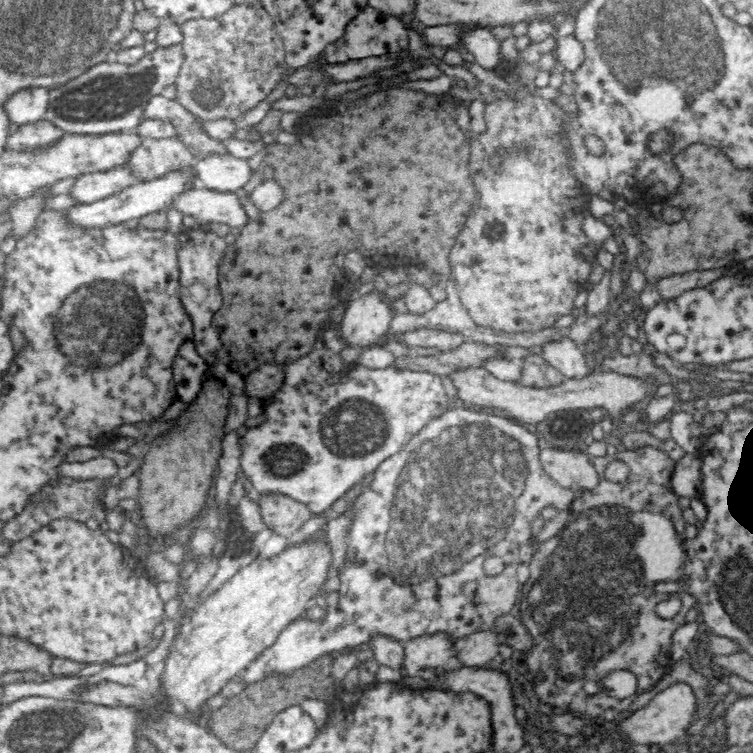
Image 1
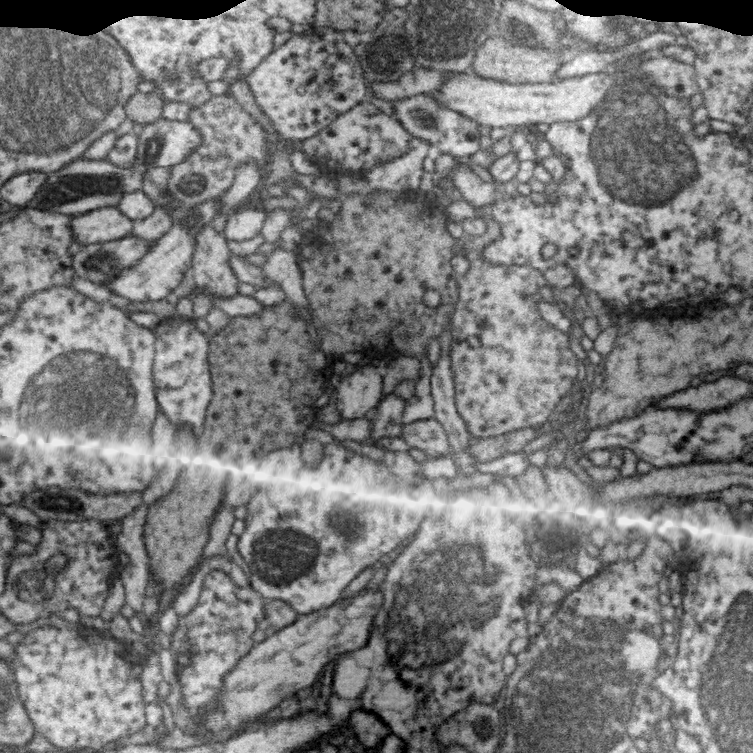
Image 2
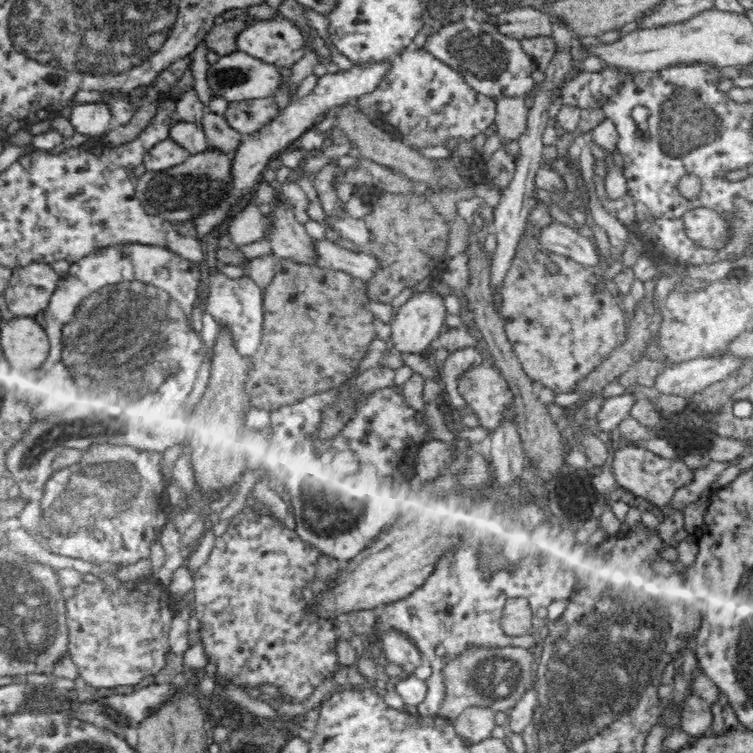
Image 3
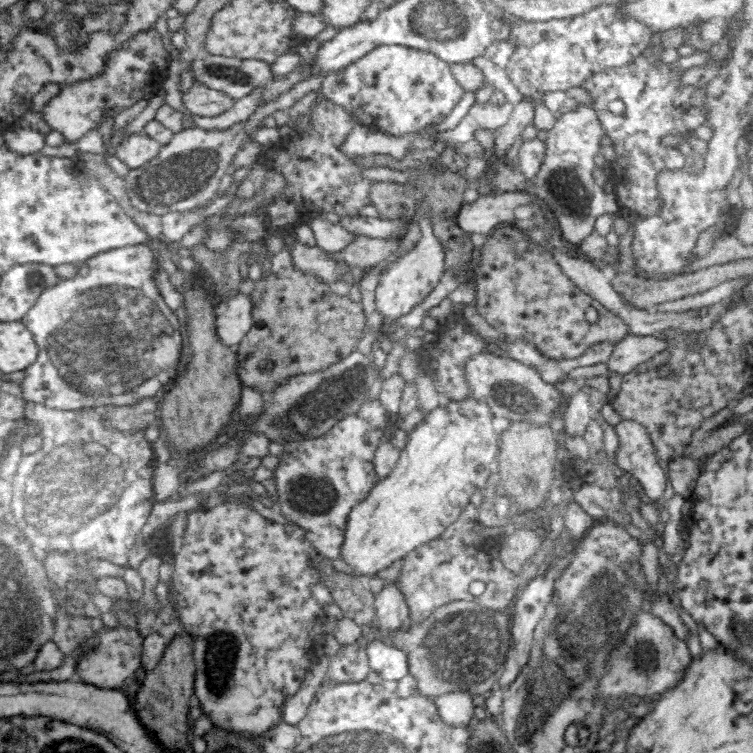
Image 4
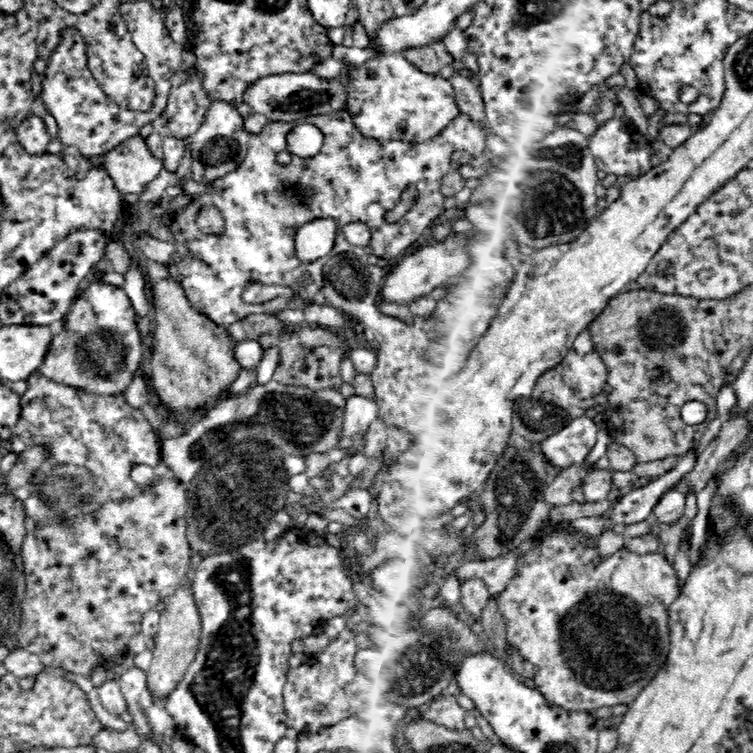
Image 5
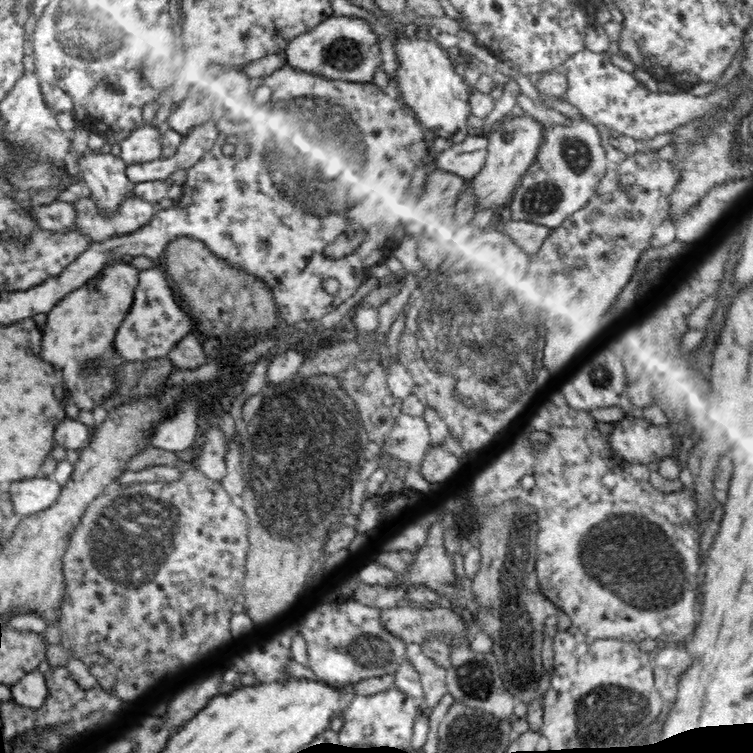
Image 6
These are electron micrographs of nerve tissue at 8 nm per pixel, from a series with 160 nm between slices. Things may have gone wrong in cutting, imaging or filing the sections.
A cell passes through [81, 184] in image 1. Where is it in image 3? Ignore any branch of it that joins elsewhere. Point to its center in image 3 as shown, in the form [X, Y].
[179, 194]

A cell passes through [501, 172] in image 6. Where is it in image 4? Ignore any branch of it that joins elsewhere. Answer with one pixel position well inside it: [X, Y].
[401, 288]

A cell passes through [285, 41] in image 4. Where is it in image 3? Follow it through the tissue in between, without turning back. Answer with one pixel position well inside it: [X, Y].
[279, 41]

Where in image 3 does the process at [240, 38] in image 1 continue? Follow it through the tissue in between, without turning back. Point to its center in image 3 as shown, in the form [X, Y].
[246, 117]

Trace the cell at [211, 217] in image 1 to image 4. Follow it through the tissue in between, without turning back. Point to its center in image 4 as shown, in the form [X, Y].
[364, 252]

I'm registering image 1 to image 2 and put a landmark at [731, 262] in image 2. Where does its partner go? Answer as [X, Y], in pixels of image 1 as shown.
[744, 158]

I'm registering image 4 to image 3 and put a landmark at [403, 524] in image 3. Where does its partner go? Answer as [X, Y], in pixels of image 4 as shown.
[381, 502]

